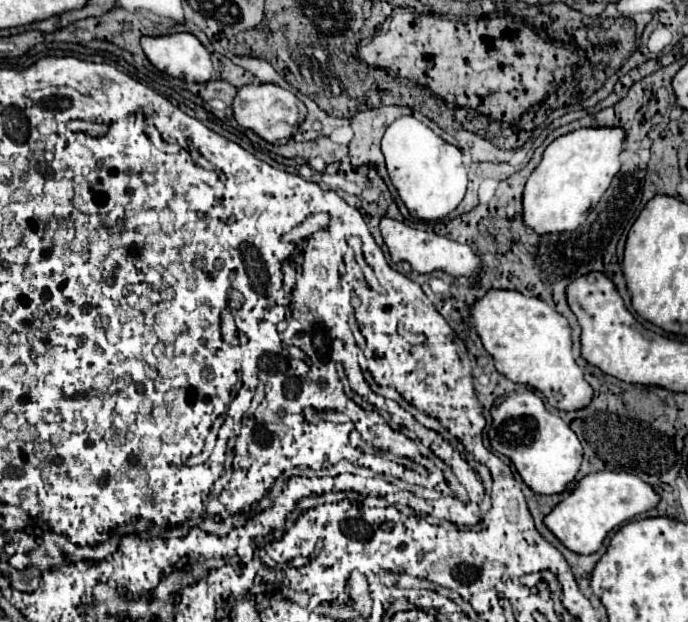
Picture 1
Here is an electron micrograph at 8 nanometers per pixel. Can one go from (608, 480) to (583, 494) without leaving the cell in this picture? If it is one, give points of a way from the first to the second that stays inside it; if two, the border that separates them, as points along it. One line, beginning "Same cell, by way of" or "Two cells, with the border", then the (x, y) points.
Same cell, by way of (597, 492)

